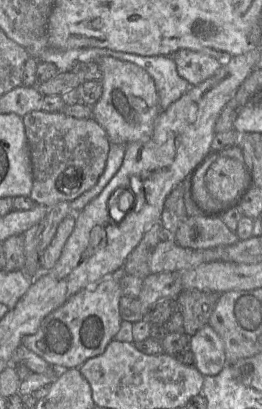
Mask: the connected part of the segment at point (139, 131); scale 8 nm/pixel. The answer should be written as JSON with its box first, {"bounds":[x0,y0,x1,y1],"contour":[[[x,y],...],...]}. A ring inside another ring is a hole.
{"bounds":[92,56,162,145],"contour":[[[111,56],[101,57],[96,63],[102,72],[103,93],[92,106],[92,118],[105,129],[111,143],[126,145],[149,139],[162,112],[152,77],[139,66]]]}

